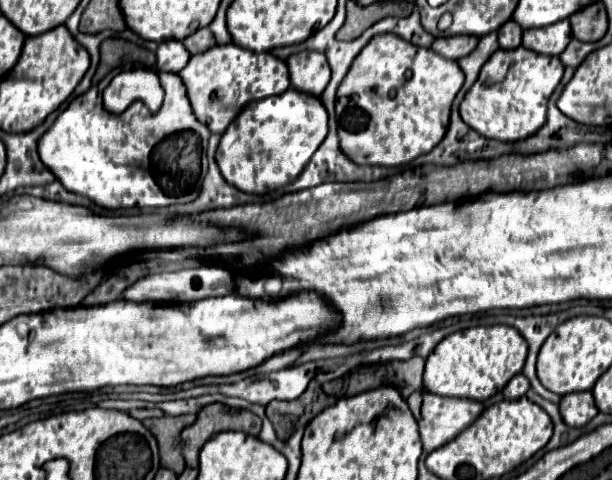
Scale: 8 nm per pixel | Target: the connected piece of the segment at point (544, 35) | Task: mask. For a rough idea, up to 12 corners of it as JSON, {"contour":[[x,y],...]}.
{"contour":[[570,23],[523,31],[522,45],[560,55],[570,43]]}

